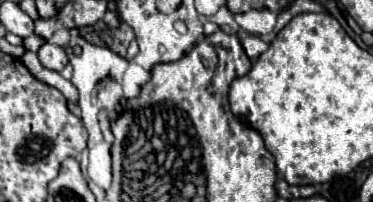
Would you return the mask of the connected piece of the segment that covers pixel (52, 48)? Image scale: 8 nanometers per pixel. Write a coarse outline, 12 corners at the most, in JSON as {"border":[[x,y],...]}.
{"border":[[45,41],[37,51],[43,67],[63,71],[65,49]]}

